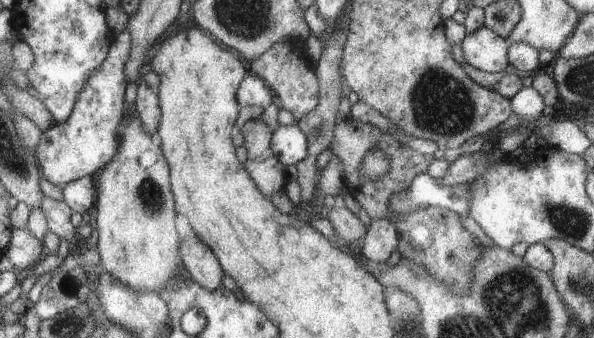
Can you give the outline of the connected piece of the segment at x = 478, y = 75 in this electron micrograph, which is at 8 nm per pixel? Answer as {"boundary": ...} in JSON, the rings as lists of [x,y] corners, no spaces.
{"boundary":[[[470,64],[461,65],[462,70],[468,74],[468,77],[483,88],[488,88],[492,92],[498,92],[503,98],[512,99],[520,90],[523,90],[522,77],[514,74],[508,74],[505,71],[498,73],[486,73]]]}

